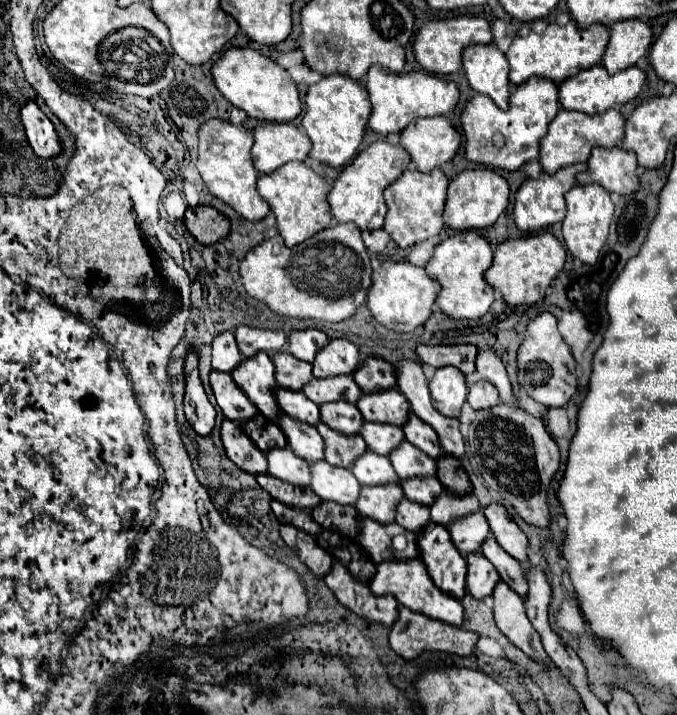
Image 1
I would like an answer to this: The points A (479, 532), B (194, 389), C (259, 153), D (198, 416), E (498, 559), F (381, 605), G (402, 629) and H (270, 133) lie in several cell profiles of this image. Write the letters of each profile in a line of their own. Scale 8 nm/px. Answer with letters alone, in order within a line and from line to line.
A
B D
C H
E
F
G

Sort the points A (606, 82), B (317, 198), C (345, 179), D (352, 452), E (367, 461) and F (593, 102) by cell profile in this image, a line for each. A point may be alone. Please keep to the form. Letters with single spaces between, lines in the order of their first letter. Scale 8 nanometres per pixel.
A F
B
C
D
E

